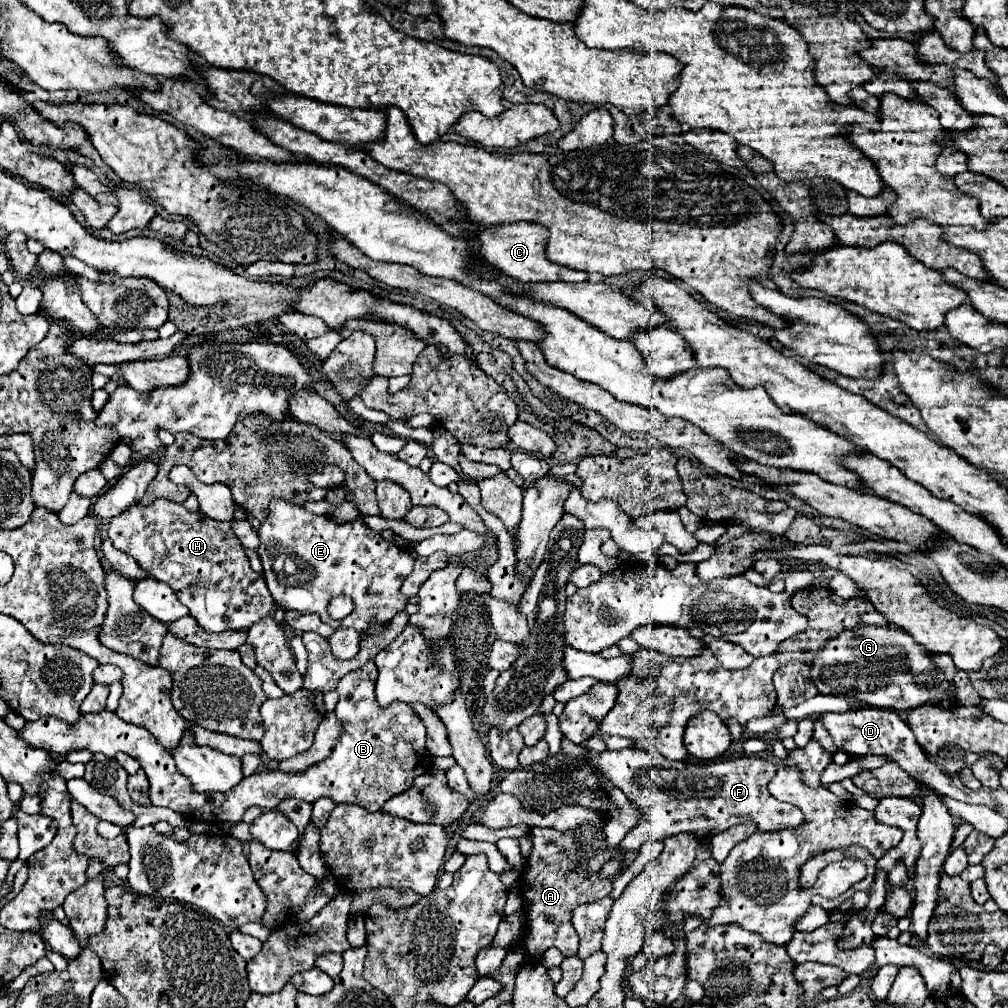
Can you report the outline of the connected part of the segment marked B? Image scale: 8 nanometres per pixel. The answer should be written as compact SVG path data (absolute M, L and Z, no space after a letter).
M366 664L364 668L344 676L344 680L340 680L340 684L336 686L340 700L334 712L344 724L344 732L326 760L300 774L286 774L276 770L252 774L228 794L200 796L198 792L192 792L192 788L188 788L188 780L184 780L184 776L180 776L180 772L176 770L170 752L164 752L164 748L160 748L160 742L146 728L136 728L108 710L96 714L80 714L78 722L74 724L66 724L56 716L44 716L36 722L26 722L22 730L16 730L16 734L32 748L42 748L50 754L60 756L66 756L68 752L80 748L86 748L90 752L102 752L108 756L124 752L136 758L142 770L146 772L150 780L152 804L180 812L188 820L202 820L210 824L218 820L234 824L242 820L246 808L256 804L260 808L272 810L280 800L290 796L306 802L316 802L318 798L328 796L336 804L348 802L376 812L388 798L406 792L416 776L432 770L432 756L426 748L426 730L422 720L404 702L392 704L386 710L380 708L374 698L376 676L376 666Z

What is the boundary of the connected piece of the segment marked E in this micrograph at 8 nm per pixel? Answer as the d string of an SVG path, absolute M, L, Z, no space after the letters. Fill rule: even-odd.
M272 500L268 520L258 532L258 556L264 566L264 578L274 602L284 610L300 614L318 614L332 628L354 628L362 632L370 618L390 622L396 612L404 610L400 584L412 572L414 558L410 552L386 542L362 520L336 524L328 516L310 514L306 508L286 500ZM336 596L348 596L354 602L352 614L344 620L332 620L326 606Z

